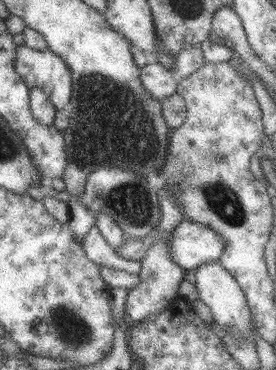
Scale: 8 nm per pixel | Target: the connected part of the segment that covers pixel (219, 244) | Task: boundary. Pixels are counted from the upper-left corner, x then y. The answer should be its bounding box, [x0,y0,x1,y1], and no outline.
[169,220,225,270]

